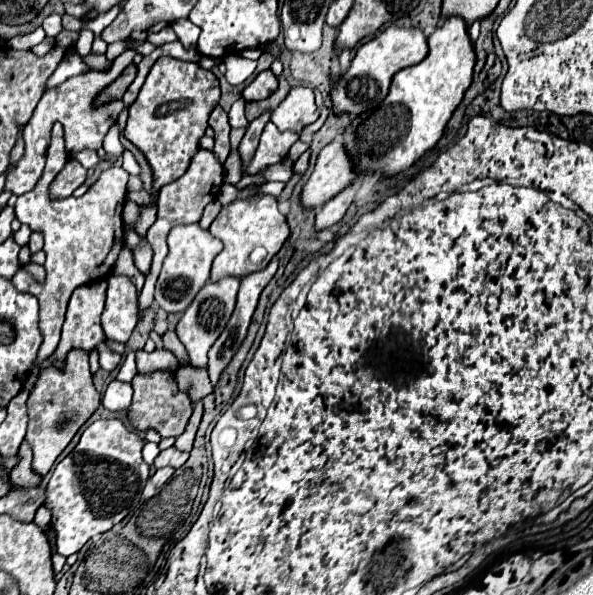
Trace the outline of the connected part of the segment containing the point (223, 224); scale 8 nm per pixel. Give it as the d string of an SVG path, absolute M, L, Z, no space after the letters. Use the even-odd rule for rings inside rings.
M255 194L255 196L249 196L245 200L235 200L233 204L223 206L219 216L209 226L209 232L225 244L225 248L213 260L213 268L211 268L211 280L219 282L227 276L243 278L243 276L249 276L253 272L263 270L271 262L271 258L281 250L283 242L287 240L289 224L285 220L285 216L279 212L277 200L273 196ZM253 250L257 250L255 264L249 258Z

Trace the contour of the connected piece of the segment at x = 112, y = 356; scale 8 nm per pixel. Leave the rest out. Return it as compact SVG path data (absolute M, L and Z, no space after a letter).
M105 344L99 346L99 364L101 364L103 370L111 372L111 370L115 370L119 366L119 362L121 362L121 354L107 350Z

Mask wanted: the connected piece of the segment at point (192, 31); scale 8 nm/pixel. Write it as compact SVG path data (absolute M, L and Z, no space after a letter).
M177 20L171 24L171 28L175 30L177 38L181 40L183 46L187 48L195 48L197 46L197 40L199 40L199 34L201 34L201 28L195 26L191 20Z

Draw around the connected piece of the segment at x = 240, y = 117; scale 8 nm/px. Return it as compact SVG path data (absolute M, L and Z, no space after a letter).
M243 98L233 102L233 106L229 110L229 124L231 124L231 128L247 128L249 126L249 122L245 118L245 100Z

